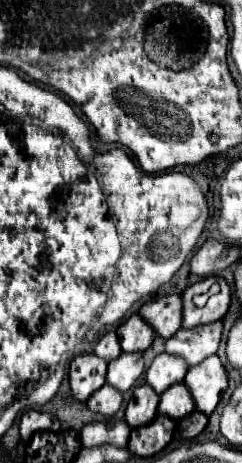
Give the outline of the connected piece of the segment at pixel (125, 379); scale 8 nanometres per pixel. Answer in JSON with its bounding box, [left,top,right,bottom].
[106,353,144,391]

